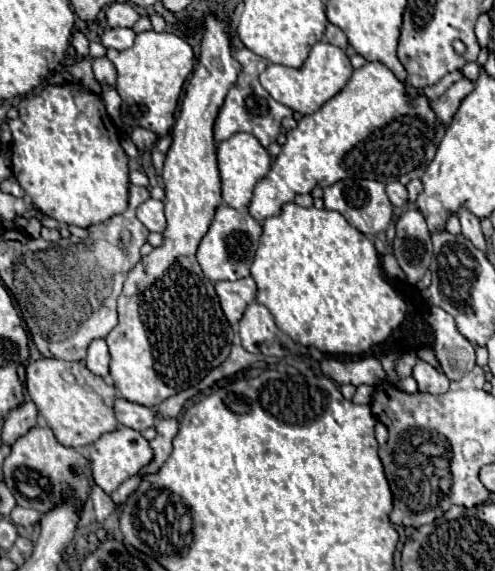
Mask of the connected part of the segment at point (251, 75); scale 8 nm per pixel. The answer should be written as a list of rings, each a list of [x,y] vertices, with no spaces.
[[[247,48],[237,50],[235,58],[243,66],[243,70],[241,70],[235,86],[229,90],[229,94],[219,110],[219,116],[215,120],[215,140],[221,142],[221,140],[231,138],[237,132],[247,132],[247,134],[253,134],[267,148],[281,134],[281,120],[285,116],[293,116],[293,110],[279,104],[277,100],[273,100],[269,96],[269,92],[259,84],[259,70],[265,70],[265,66],[269,64],[265,58],[257,56],[255,52],[251,52]]]

